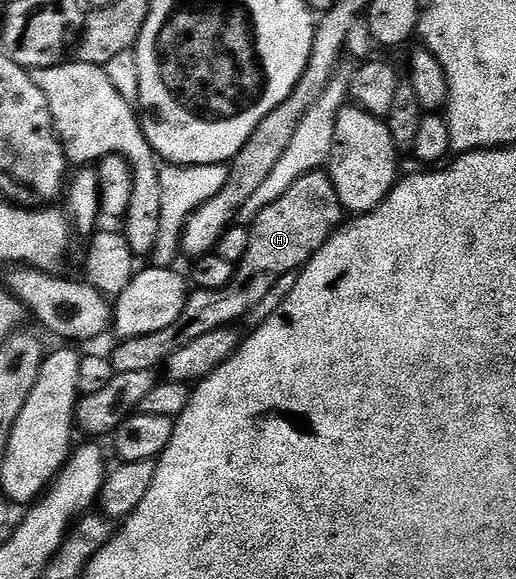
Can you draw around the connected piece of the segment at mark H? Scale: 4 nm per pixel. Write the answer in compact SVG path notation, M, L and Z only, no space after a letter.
M328 172L308 173L295 179L295 183L291 183L291 187L287 187L287 191L283 191L275 203L263 207L263 211L259 211L248 226L247 255L243 255L241 262L234 268L231 283L219 291L194 288L183 307L183 315L179 315L175 323L163 327L163 331L151 331L151 335L118 340L118 345L111 352L114 373L160 370L167 358L175 355L175 351L182 347L195 343L195 339L216 329L236 326L240 317L247 316L252 309L259 308L268 299L269 292L288 273L293 275L304 269L315 251L327 243L342 221L339 195L335 195L335 187Z

